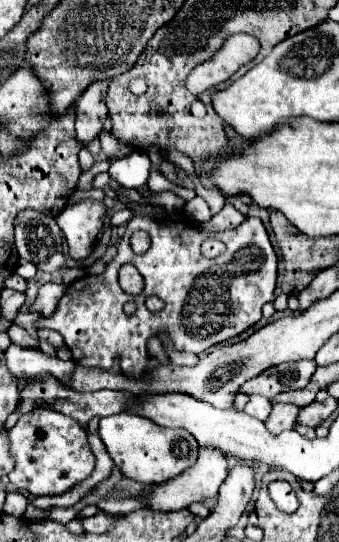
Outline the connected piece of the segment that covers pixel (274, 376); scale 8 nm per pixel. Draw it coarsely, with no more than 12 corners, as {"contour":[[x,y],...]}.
{"contour":[[315,360],[273,366],[243,384],[243,394],[273,398],[305,388]]}

